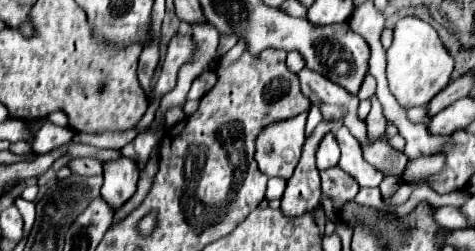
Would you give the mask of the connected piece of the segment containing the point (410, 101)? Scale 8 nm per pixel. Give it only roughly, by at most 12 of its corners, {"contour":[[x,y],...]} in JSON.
{"contour":[[417,17],[387,49],[389,91],[403,109],[447,87],[453,57]]}

